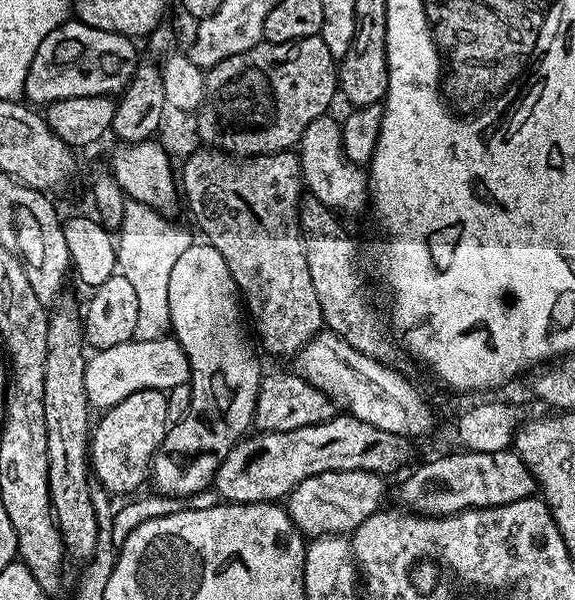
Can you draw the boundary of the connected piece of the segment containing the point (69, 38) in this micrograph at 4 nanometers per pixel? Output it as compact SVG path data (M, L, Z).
M75 20L64 22L38 44L23 97L32 104L47 104L78 96L119 95L136 75L136 46L133 39L121 34L102 32Z

